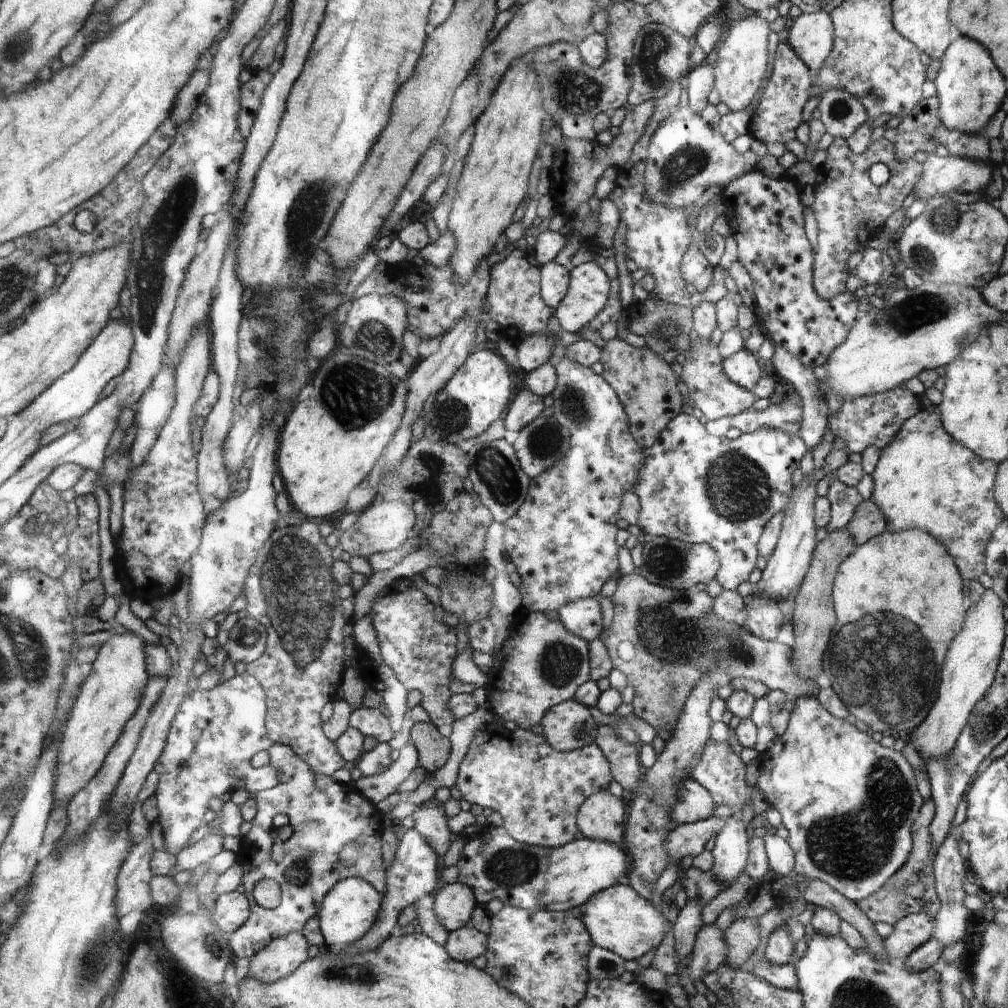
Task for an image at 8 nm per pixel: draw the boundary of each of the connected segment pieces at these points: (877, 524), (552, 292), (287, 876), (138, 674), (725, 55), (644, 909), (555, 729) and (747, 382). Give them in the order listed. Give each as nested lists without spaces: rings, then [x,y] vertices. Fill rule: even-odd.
[[[863,500],[849,520],[847,532],[853,534],[853,542],[857,542],[859,546],[867,540],[873,540],[873,536],[881,536],[881,532],[887,532],[887,522],[881,510],[877,510],[877,506],[873,504],[873,500]]]
[[[549,262],[541,268],[543,300],[551,306],[551,310],[557,310],[557,306],[565,298],[567,288],[569,288],[569,272],[563,266]]]
[[[275,744],[269,748],[269,758],[271,758],[271,766],[275,766],[281,772],[281,782],[277,788],[273,790],[265,790],[257,794],[257,816],[253,818],[253,828],[251,832],[245,836],[245,840],[241,842],[241,850],[237,852],[237,864],[243,866],[243,886],[247,892],[247,900],[253,898],[253,888],[255,884],[263,878],[263,880],[275,880],[281,890],[283,890],[283,902],[275,908],[275,910],[265,910],[261,906],[257,906],[257,902],[253,900],[253,914],[247,920],[245,926],[241,926],[237,932],[233,932],[229,946],[235,950],[237,956],[247,956],[249,960],[253,960],[265,946],[273,944],[273,940],[277,940],[279,936],[287,936],[289,932],[303,932],[305,924],[309,924],[309,920],[313,920],[313,916],[321,916],[321,910],[325,908],[325,898],[333,892],[333,888],[337,888],[337,884],[341,884],[347,878],[361,878],[365,882],[369,882],[381,896],[387,892],[387,868],[383,862],[383,842],[381,842],[381,832],[385,830],[387,822],[385,816],[379,810],[379,804],[373,804],[365,794],[361,794],[357,790],[355,784],[343,784],[343,782],[335,782],[331,776],[317,772],[317,768],[313,768],[303,756],[297,756],[289,746],[283,744]],[[319,780],[325,780],[323,790],[317,786]],[[275,816],[287,816],[289,826],[295,830],[293,838],[289,838],[283,846],[285,846],[285,858],[281,858],[279,862],[273,858],[273,846],[275,846],[275,838],[273,838],[273,830],[275,830]],[[357,842],[361,848],[361,860],[353,866],[345,866],[341,862],[341,852],[345,850],[347,844]]]
[[[115,628],[111,630],[111,638],[101,646],[99,658],[89,666],[87,680],[77,696],[77,704],[67,720],[67,730],[61,746],[59,760],[59,778],[57,778],[57,798],[73,800],[77,792],[81,792],[101,768],[105,768],[105,760],[109,760],[109,752],[117,748],[121,736],[125,736],[125,728],[129,720],[137,716],[141,710],[141,696],[145,696],[145,688],[149,686],[149,658],[147,644],[141,636]]]
[[[755,16],[731,20],[729,26],[723,30],[723,42],[715,52],[715,64],[713,64],[713,74],[715,74],[715,86],[713,90],[719,96],[719,102],[723,102],[731,112],[743,110],[749,100],[753,100],[759,82],[765,74],[765,62],[767,62],[767,24]]]
[[[617,884],[599,892],[585,904],[585,926],[589,928],[589,938],[593,938],[593,946],[607,950],[619,956],[623,962],[637,962],[651,950],[657,950],[663,938],[671,932],[673,924],[657,910],[647,898],[637,894],[629,884]]]
[[[575,698],[557,704],[543,720],[545,740],[559,752],[573,752],[595,742],[595,726],[589,710]]]
[[[739,350],[731,356],[727,356],[723,360],[723,372],[733,384],[737,384],[737,386],[741,386],[741,390],[749,390],[749,392],[753,390],[755,382],[759,380],[757,360],[747,350]]]

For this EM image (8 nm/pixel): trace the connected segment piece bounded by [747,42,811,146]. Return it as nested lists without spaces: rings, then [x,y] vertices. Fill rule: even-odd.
[[[779,42],[775,56],[773,56],[773,64],[771,64],[771,74],[769,78],[769,88],[763,90],[761,100],[757,104],[757,108],[753,110],[753,116],[749,118],[749,126],[747,126],[747,136],[761,142],[761,144],[769,144],[769,142],[779,142],[785,146],[785,142],[793,140],[793,130],[797,128],[797,124],[801,122],[801,108],[803,102],[809,98],[809,68],[805,66],[805,62],[801,62],[801,58],[797,58],[797,54],[791,50],[791,46],[787,42]]]

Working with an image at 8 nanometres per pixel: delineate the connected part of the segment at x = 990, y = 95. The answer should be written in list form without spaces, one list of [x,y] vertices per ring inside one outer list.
[[[959,34],[953,38],[951,44],[945,46],[933,84],[937,88],[935,98],[939,102],[941,122],[949,130],[961,134],[983,134],[985,124],[989,124],[989,120],[997,116],[999,106],[1005,98],[1003,74],[993,64],[993,58],[975,40],[969,40]]]

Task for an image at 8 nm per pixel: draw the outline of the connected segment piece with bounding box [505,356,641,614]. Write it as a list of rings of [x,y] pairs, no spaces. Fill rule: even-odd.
[[[567,356],[555,364],[559,374],[555,398],[555,418],[569,432],[571,450],[565,456],[565,462],[555,464],[555,468],[543,472],[539,478],[531,480],[529,498],[517,510],[509,522],[505,522],[505,548],[511,562],[517,566],[517,572],[523,576],[521,594],[523,602],[529,610],[559,614],[565,604],[573,604],[575,600],[595,598],[599,594],[601,584],[611,578],[617,570],[617,546],[615,546],[615,520],[617,506],[621,506],[621,492],[631,490],[631,484],[637,480],[639,468],[639,446],[627,434],[625,414],[617,402],[617,394],[609,388],[609,382],[599,374],[591,372],[591,368],[579,366]]]

